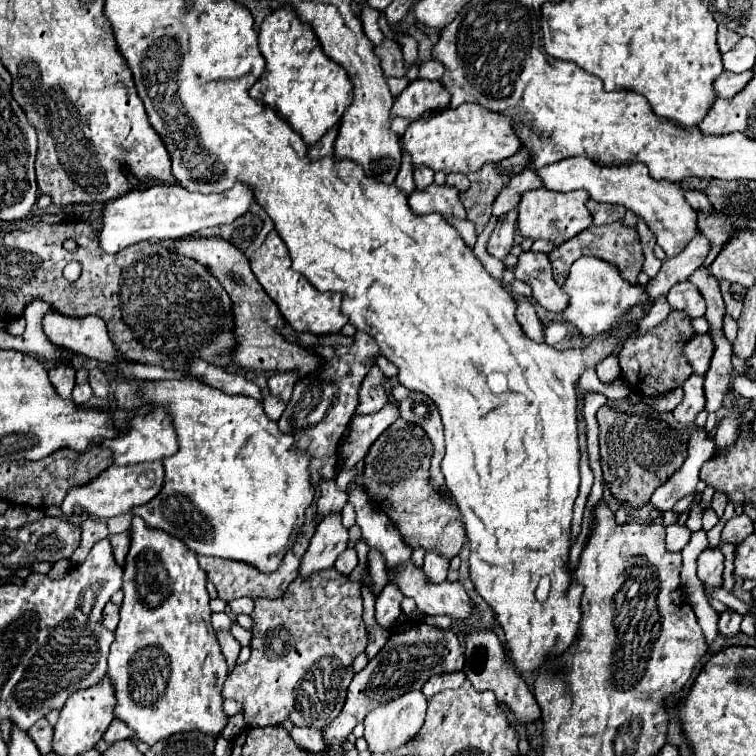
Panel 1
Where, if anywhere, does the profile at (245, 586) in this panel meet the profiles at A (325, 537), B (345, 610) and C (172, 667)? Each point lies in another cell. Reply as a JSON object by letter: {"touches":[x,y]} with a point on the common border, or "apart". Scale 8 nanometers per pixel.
{"A":{"touches":[308,547]},"B":{"touches":[281,594]},"C":{"touches":[202,568]}}

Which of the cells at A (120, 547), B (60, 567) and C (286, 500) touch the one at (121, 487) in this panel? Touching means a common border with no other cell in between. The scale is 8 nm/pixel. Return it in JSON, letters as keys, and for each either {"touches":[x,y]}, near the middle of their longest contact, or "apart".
{"A":"apart","B":"apart","C":{"touches":[149,500]}}

